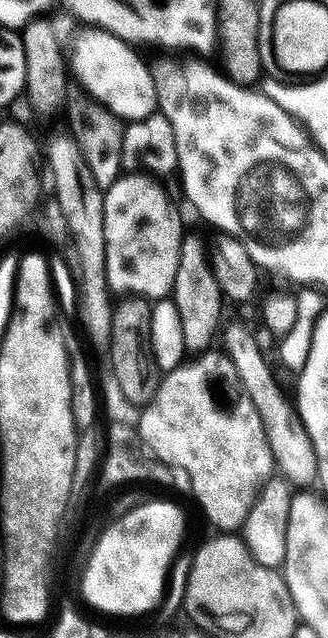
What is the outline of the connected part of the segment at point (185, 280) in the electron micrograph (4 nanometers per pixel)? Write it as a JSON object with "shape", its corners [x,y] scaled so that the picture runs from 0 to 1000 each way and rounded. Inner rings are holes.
{"shape":[[[561,368],[552,379],[552,404],[540,411],[540,436],[534,450],[521,453],[518,469],[540,480],[540,492],[552,492],[552,519],[573,553],[628,552],[659,538],[671,519],[668,500],[680,495],[686,466],[668,451],[662,436],[643,428],[643,414],[625,382],[601,370]]]}

